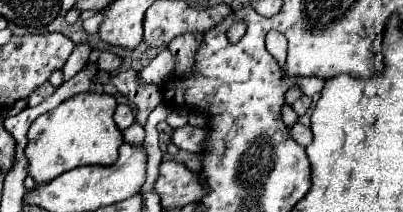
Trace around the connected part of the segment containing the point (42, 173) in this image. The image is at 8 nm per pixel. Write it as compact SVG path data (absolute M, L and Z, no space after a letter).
M87 93L75 95L65 103L57 105L53 111L39 115L29 127L29 143L25 147L25 157L29 159L29 175L37 185L45 185L49 179L75 169L79 165L111 165L117 161L117 149L123 143L113 113L117 99L107 93Z

